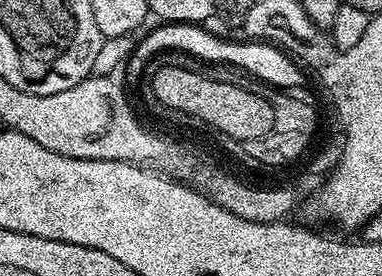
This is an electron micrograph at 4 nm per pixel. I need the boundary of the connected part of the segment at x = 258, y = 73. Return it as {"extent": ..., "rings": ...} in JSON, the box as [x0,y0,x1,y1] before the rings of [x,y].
{"extent":[125,23,306,91],"rings":[[[167,23],[157,26],[139,45],[134,46],[125,63],[125,77],[128,86],[137,84],[149,59],[161,51],[181,51],[203,61],[211,63],[229,63],[235,67],[244,69],[251,76],[265,82],[266,86],[281,88],[285,91],[294,90],[304,83],[306,72],[302,66],[281,47],[264,41],[251,39],[241,41],[227,41],[205,29],[204,26],[195,23]]]}

